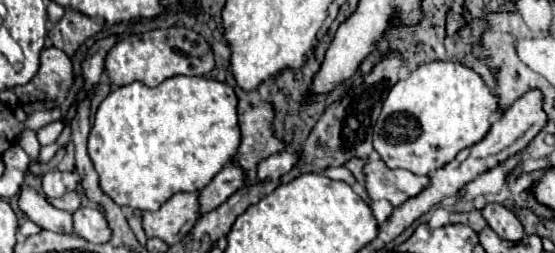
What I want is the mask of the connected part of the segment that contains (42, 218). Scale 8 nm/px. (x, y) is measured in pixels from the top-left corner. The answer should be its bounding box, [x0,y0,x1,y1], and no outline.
[18,186,74,234]

